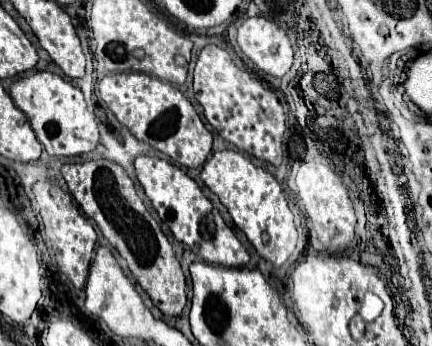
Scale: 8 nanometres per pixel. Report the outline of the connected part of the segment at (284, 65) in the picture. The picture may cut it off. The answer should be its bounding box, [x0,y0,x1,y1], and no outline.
[238,17,292,77]

